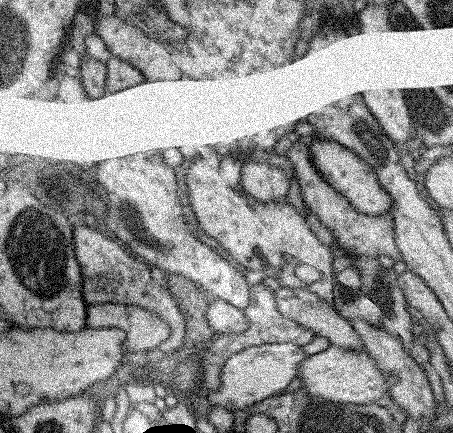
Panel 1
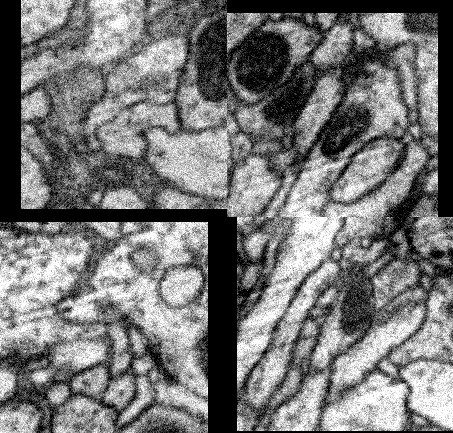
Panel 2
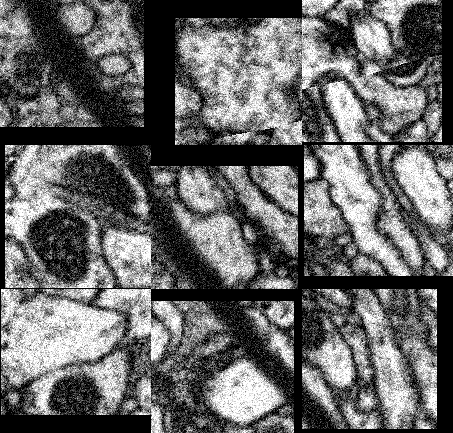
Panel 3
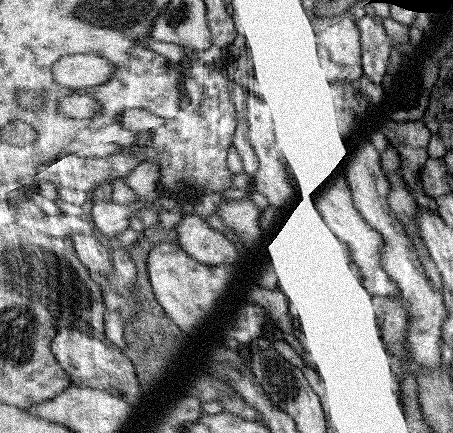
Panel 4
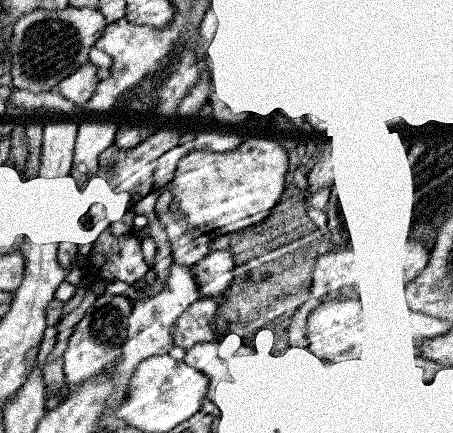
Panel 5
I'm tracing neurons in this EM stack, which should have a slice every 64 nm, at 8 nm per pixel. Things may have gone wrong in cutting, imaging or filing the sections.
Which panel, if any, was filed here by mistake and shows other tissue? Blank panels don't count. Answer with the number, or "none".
none

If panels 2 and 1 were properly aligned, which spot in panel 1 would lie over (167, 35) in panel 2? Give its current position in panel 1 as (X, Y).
(95, 232)

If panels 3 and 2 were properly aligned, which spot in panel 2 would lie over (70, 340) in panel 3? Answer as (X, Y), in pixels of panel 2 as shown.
(210, 168)

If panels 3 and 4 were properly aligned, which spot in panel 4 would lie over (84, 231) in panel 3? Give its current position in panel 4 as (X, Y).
(38, 323)

